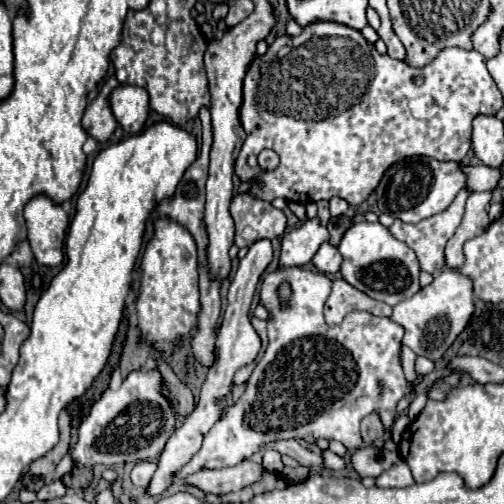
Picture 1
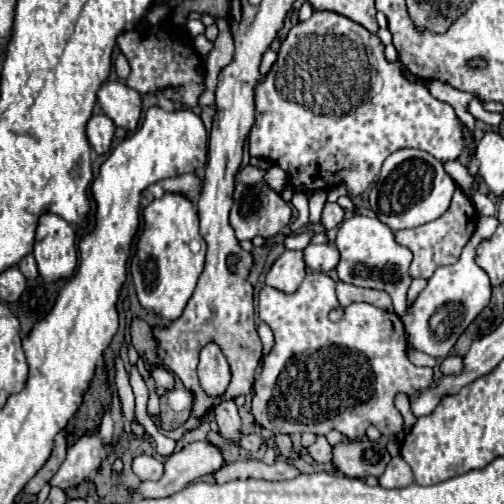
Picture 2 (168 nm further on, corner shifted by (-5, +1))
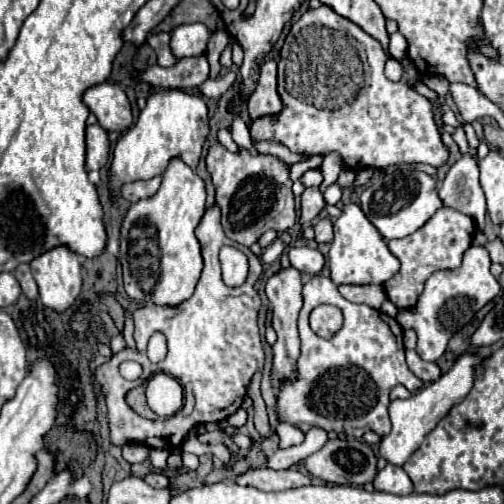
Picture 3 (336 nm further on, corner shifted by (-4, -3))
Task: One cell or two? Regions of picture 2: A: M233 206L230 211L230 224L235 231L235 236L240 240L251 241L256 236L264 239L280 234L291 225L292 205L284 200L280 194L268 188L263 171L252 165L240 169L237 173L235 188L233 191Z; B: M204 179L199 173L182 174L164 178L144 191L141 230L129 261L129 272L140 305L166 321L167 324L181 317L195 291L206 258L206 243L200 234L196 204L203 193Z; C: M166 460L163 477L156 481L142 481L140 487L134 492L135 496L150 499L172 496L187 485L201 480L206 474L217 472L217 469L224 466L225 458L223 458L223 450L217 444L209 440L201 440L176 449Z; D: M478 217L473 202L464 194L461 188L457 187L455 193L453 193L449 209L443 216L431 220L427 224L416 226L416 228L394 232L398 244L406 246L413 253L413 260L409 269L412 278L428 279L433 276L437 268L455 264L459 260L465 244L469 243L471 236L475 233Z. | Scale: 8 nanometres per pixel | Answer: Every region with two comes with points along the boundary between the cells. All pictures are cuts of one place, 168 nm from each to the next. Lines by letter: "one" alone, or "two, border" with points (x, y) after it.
A: one
B: two, border (143, 204), (157, 199), (167, 192), (178, 192), (195, 205)
C: one
D: one

